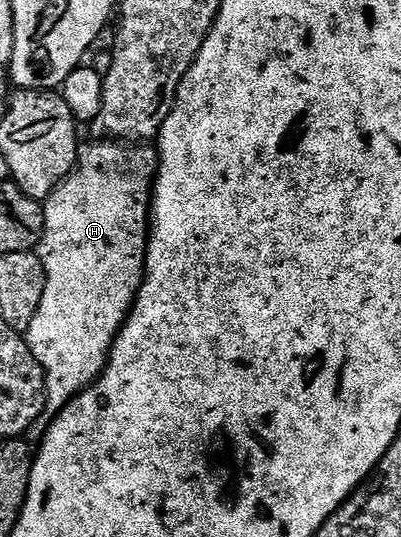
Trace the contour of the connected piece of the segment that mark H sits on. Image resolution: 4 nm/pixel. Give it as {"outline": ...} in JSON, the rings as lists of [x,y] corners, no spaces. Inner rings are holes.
{"outline":[[[96,141],[100,143],[84,143],[76,161],[76,167],[67,175],[64,182],[48,196],[43,204],[44,209],[44,236],[40,238],[38,254],[44,272],[46,273],[46,293],[42,293],[42,305],[38,305],[38,313],[34,313],[34,321],[30,321],[26,338],[28,347],[34,353],[38,365],[44,370],[46,381],[46,407],[49,412],[55,413],[76,395],[87,391],[108,364],[108,354],[112,352],[112,343],[116,339],[120,327],[132,309],[132,303],[144,282],[144,258],[148,252],[148,233],[150,230],[150,208],[152,206],[152,189],[156,181],[158,166],[158,151],[152,145],[125,145],[120,141]]]}

